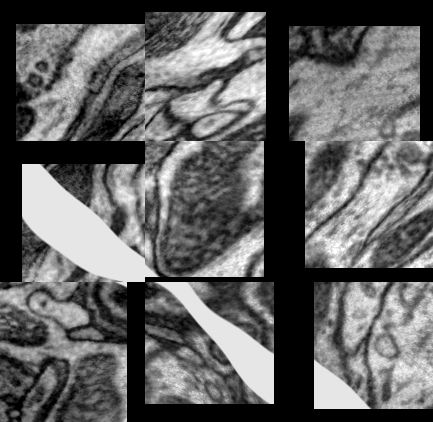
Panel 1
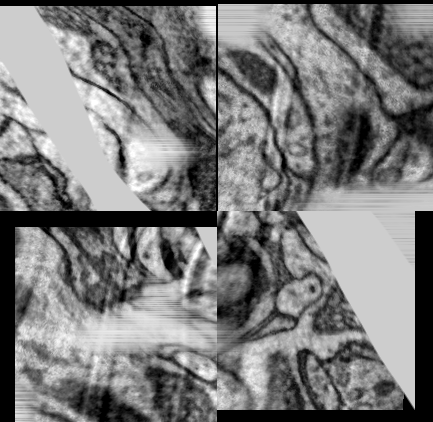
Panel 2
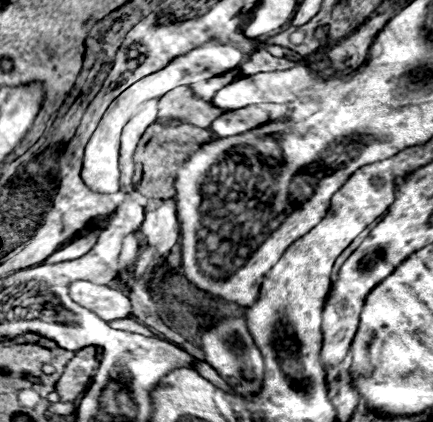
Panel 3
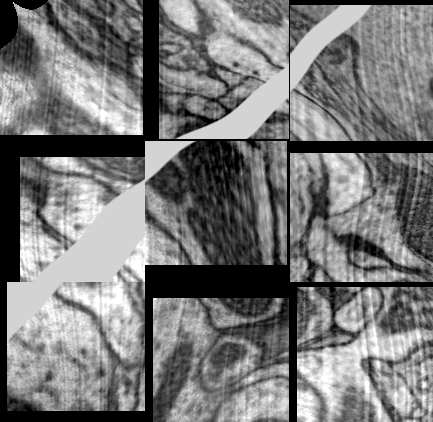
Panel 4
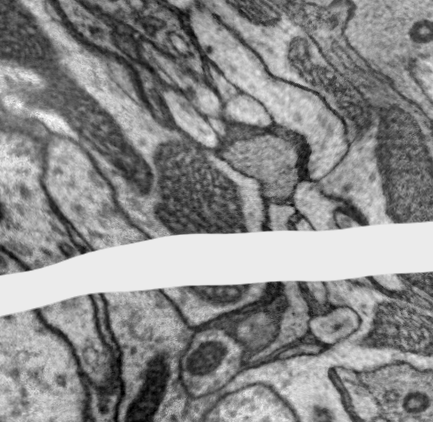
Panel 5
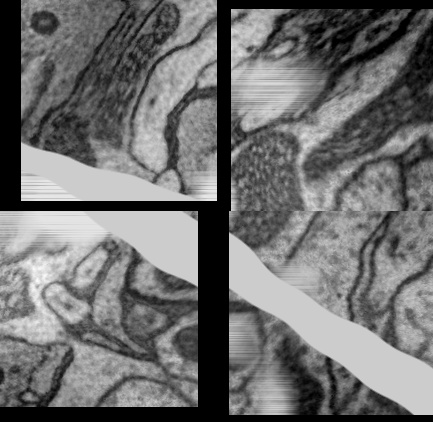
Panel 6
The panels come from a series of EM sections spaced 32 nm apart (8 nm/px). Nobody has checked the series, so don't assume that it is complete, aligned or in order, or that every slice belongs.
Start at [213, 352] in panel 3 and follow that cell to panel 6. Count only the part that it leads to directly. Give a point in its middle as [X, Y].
[193, 348]

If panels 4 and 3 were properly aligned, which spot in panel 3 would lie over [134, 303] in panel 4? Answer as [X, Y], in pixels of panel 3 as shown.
[334, 294]

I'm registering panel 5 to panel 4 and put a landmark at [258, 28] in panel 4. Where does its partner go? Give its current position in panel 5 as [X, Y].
[254, 29]

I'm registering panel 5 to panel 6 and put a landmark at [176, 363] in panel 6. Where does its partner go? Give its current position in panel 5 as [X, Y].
[222, 373]

